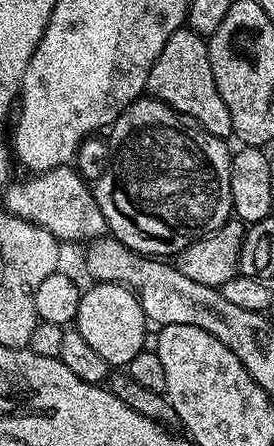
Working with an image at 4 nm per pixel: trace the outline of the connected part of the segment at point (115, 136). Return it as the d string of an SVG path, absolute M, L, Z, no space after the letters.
M142 97L108 128L107 142L111 148L109 164L96 181L93 195L99 209L103 209L103 217L107 217L112 238L118 239L123 246L150 257L177 257L195 240L229 222L233 215L230 144L204 131L191 117L181 115L155 98Z

